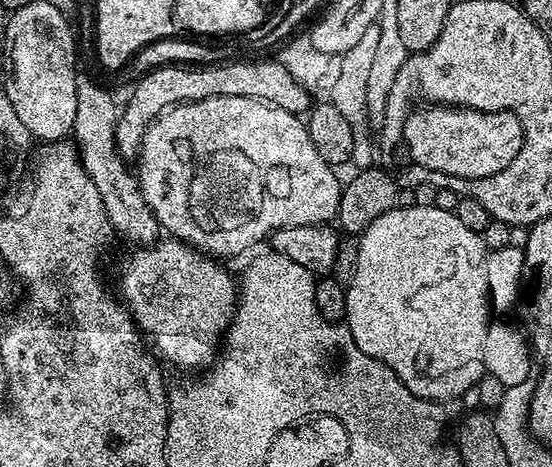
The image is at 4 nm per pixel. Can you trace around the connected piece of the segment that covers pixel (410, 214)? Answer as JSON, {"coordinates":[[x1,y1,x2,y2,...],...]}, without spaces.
{"coordinates":[[420,204,417,208,401,208,395,206,388,212,376,218,364,232,359,234,360,245,356,248,356,265,352,268,352,281,346,284,345,312,343,323,348,325,352,340,370,358,390,366,394,374,410,390,414,396,424,400,439,402,439,400,452,400,463,392,471,393,476,384,485,376,486,372,480,365,480,340,484,340,484,284,486,271,483,270,486,249,483,235,476,232,460,216,447,212,444,208,431,208,428,204]]}

